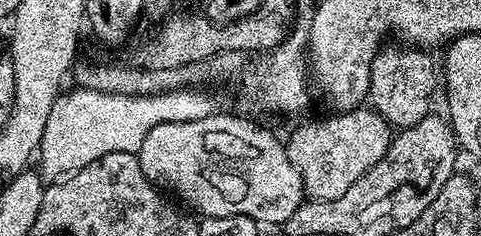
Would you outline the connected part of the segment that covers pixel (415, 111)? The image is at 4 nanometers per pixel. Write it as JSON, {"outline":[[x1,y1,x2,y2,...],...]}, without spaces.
{"outline":[[411,45,381,46,372,62,368,99,375,111,393,128,418,125,433,110,432,98,438,95,438,63,427,50]]}

